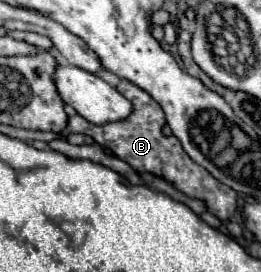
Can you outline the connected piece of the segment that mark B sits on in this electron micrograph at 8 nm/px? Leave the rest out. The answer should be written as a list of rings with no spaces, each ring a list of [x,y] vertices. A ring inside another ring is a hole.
[[[120,81],[118,91],[134,105],[134,111],[126,121],[108,123],[108,125],[92,125],[84,117],[74,115],[74,117],[68,119],[68,127],[64,129],[64,135],[82,133],[82,135],[94,137],[94,141],[98,145],[110,147],[116,157],[124,159],[138,173],[148,171],[148,173],[152,173],[156,177],[164,177],[168,183],[172,183],[184,195],[192,197],[192,199],[202,199],[206,203],[206,209],[212,215],[216,215],[218,219],[222,219],[222,221],[228,219],[230,211],[236,211],[236,191],[222,185],[206,169],[196,165],[184,153],[184,149],[182,149],[182,145],[180,145],[180,141],[176,137],[164,137],[162,135],[162,127],[166,124],[164,111],[146,91],[142,91],[140,87],[136,87],[130,81]]]

